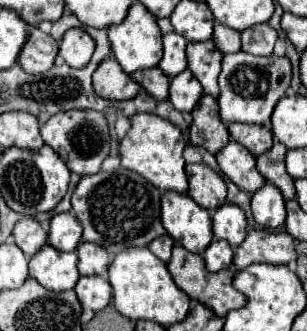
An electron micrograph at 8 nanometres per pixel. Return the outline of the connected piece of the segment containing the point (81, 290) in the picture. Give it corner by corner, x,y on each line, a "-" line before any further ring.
103,276
95,278
79,278
75,292
79,296
79,302
83,308
89,308
93,312
103,310
111,302
111,286

